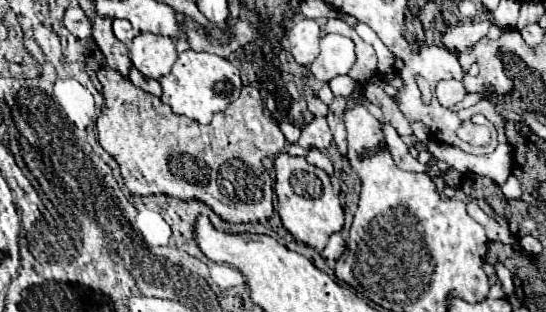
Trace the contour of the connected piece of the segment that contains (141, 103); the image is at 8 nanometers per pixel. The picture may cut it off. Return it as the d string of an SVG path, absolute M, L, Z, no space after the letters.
M99 70L97 78L103 84L103 96L107 104L107 112L103 112L97 120L99 144L117 160L125 186L133 194L167 194L177 200L201 200L229 224L265 224L271 218L273 180L271 174L263 168L261 160L263 156L279 154L285 146L285 136L271 112L263 106L263 98L257 88L245 86L241 96L229 104L225 112L215 114L209 124L199 124L187 116L173 114L171 108L161 102L161 98L133 86L115 70Z

